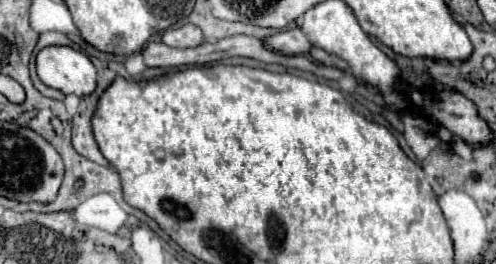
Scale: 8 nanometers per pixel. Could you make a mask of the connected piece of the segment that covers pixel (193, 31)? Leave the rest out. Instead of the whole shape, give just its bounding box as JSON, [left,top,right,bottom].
[162,24,204,48]

